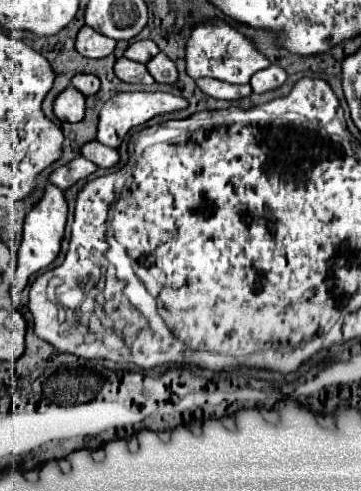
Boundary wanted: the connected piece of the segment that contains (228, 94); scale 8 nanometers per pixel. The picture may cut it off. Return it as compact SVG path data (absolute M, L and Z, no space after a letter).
M199 78L197 86L201 88L201 92L205 92L211 98L217 100L239 100L251 94L251 86L231 86L227 82L219 82L213 78Z

